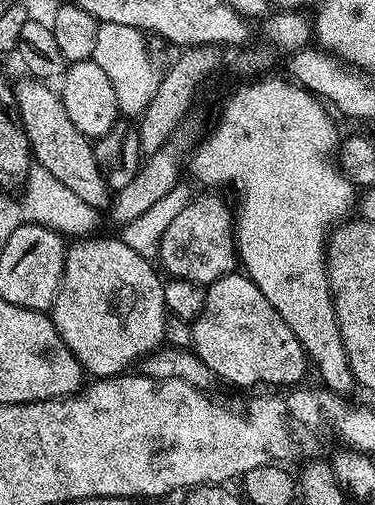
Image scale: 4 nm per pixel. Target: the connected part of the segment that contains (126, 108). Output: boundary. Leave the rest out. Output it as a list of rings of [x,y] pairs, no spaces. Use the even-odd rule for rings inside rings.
[[[104,22],[100,25],[97,44],[94,45],[94,56],[91,59],[104,69],[105,76],[112,81],[119,111],[129,118],[138,117],[143,113],[162,78],[151,64],[144,39],[146,40],[146,37],[142,31],[133,29],[129,25]]]

